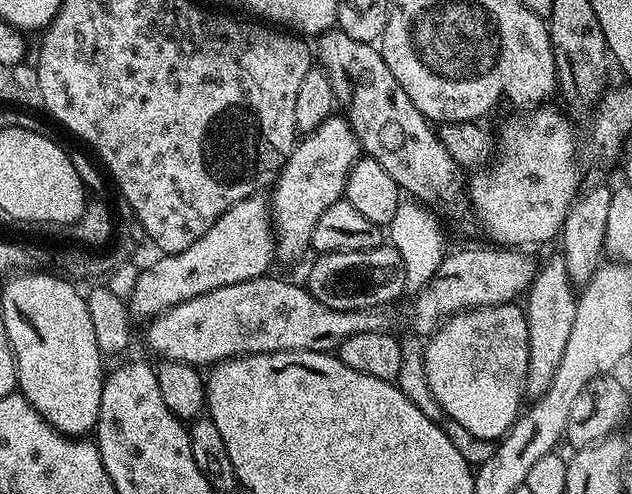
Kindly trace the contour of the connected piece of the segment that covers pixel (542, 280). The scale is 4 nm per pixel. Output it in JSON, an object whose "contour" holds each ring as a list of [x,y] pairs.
{"contour":[[[547,261],[538,266],[533,278],[532,288],[527,293],[529,301],[525,304],[528,329],[528,365],[525,378],[526,392],[539,397],[550,388],[555,372],[567,349],[571,328],[575,323],[577,293],[575,285],[570,281],[570,274],[564,263]]]}

